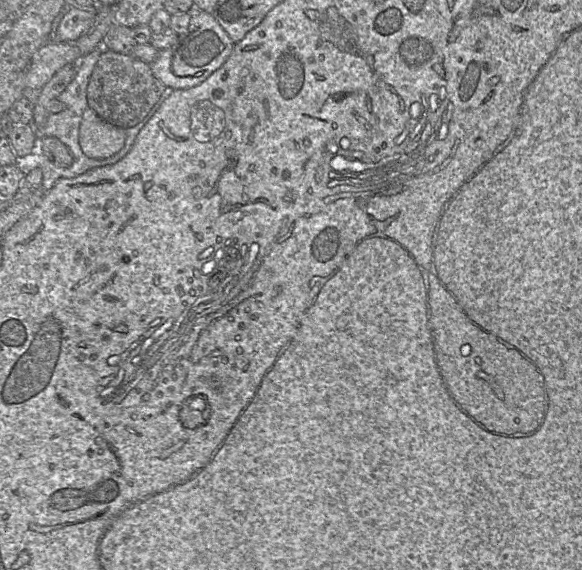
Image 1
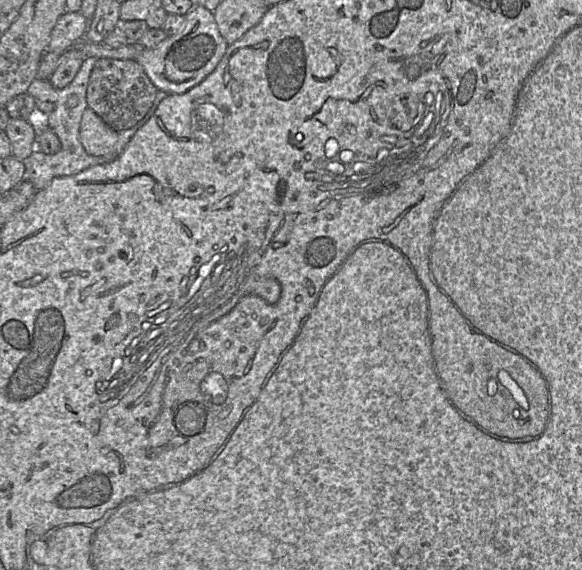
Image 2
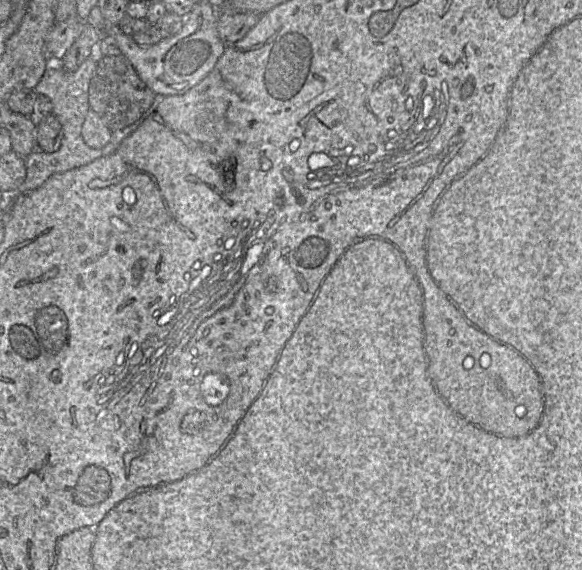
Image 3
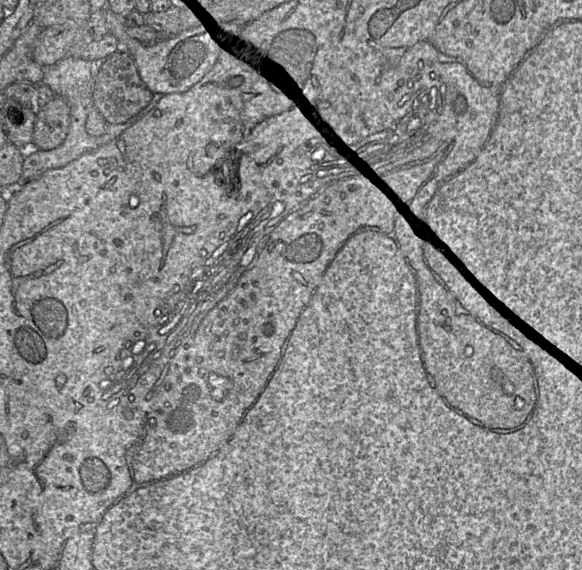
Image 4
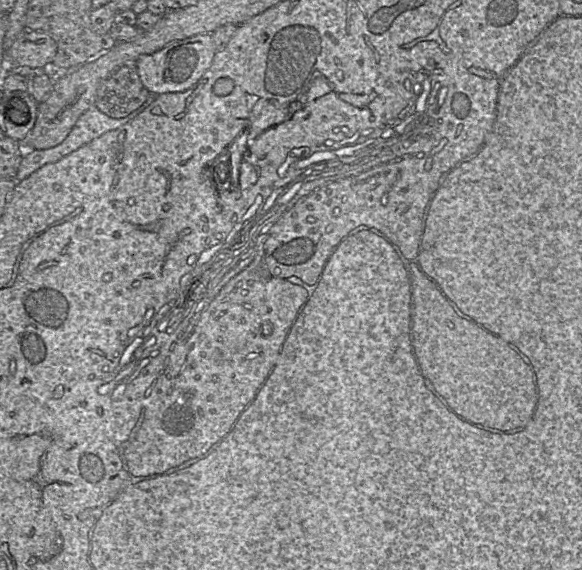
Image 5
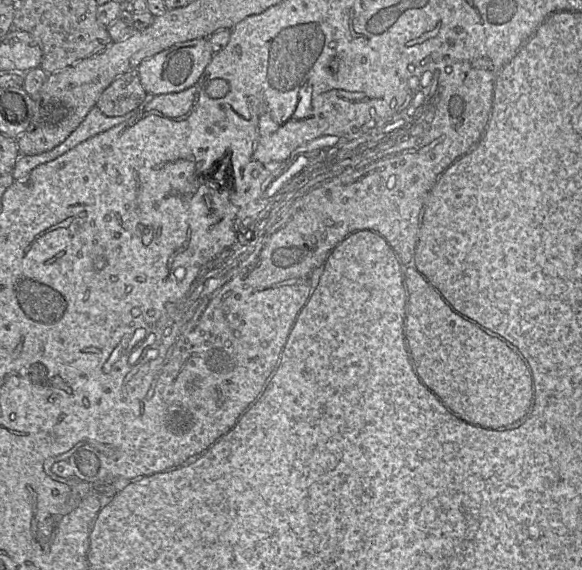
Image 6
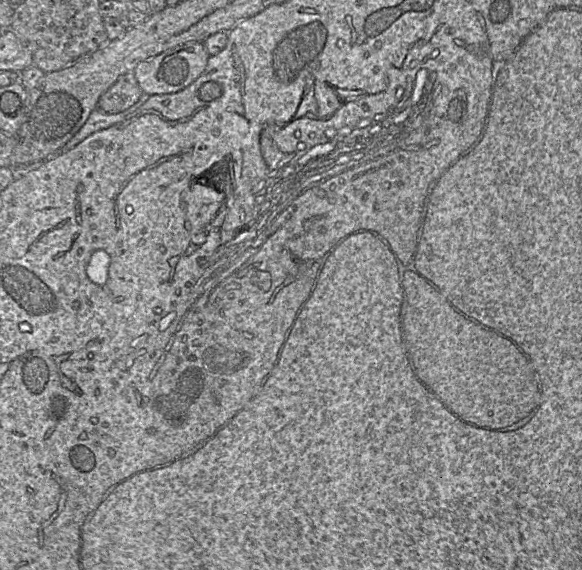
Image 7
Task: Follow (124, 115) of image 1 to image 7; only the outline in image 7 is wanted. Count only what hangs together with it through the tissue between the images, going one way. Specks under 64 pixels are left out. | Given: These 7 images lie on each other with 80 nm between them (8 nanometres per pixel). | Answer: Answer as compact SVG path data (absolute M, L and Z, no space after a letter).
M129 72L118 80L101 95L97 107L108 114L121 113L135 105L143 91L141 90L134 72Z

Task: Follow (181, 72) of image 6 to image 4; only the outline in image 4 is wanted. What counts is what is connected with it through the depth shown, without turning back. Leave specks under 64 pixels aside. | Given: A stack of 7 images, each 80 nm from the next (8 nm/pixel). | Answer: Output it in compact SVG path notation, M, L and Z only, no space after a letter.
M108 8L104 10L109 33L117 39L120 51L127 52L133 58L141 80L152 93L168 94L187 91L210 70L221 50L216 40L215 25L210 22L200 22L175 36L160 37L153 43L143 44L127 35L123 19L120 16L114 14Z

